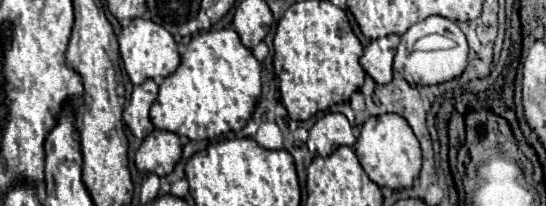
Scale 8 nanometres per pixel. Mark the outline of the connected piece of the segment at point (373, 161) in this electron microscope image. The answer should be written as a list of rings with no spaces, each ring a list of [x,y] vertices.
[[[383,114],[369,118],[361,126],[361,134],[355,144],[355,154],[367,172],[367,176],[379,186],[379,188],[391,188],[391,190],[403,190],[411,188],[415,178],[421,170],[421,148],[419,142],[409,128],[409,124],[397,116],[397,114]]]

